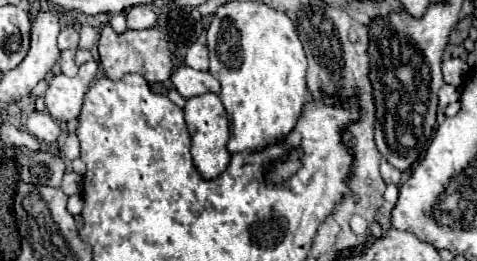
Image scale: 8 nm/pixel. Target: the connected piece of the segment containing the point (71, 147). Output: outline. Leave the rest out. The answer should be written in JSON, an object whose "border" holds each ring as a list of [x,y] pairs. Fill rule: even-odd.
{"border":[[[68,132],[64,144],[62,144],[62,154],[68,158],[68,160],[74,160],[80,156],[80,142],[78,142],[78,136],[76,132]]]}

